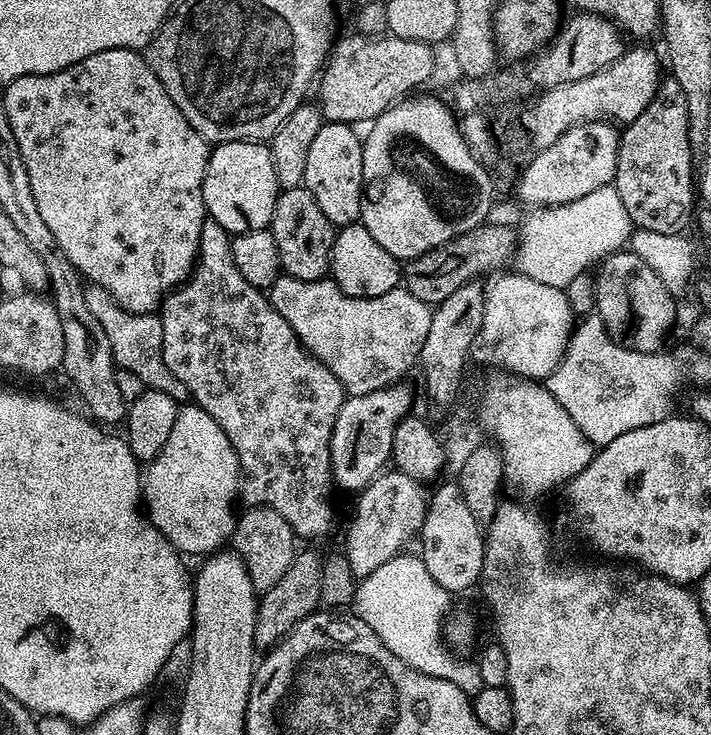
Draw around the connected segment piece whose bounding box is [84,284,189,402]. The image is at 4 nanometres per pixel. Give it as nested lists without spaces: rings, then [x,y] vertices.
[[[88,284],[84,289],[86,294],[86,306],[90,306],[90,314],[98,318],[102,330],[106,330],[106,338],[110,342],[110,350],[117,368],[131,370],[142,378],[145,388],[162,390],[162,394],[170,394],[178,402],[189,399],[186,386],[170,374],[166,362],[162,358],[162,322],[159,315],[151,312],[131,312],[126,310],[118,301],[104,288],[97,284]]]

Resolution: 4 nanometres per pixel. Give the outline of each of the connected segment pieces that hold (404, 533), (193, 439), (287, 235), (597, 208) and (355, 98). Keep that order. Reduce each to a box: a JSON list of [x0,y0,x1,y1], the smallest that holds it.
[[342,470,428,580],[142,402,241,558],[270,188,334,280],[514,187,634,288],[318,34,436,126]]

